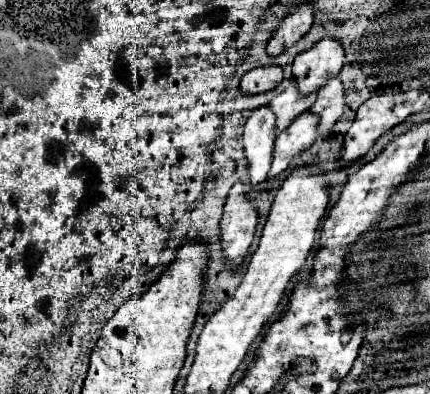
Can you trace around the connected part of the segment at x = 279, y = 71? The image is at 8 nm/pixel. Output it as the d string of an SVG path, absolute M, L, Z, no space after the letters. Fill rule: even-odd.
M259 66L241 78L241 90L245 94L255 94L255 92L265 92L275 88L283 80L283 68L281 66Z

